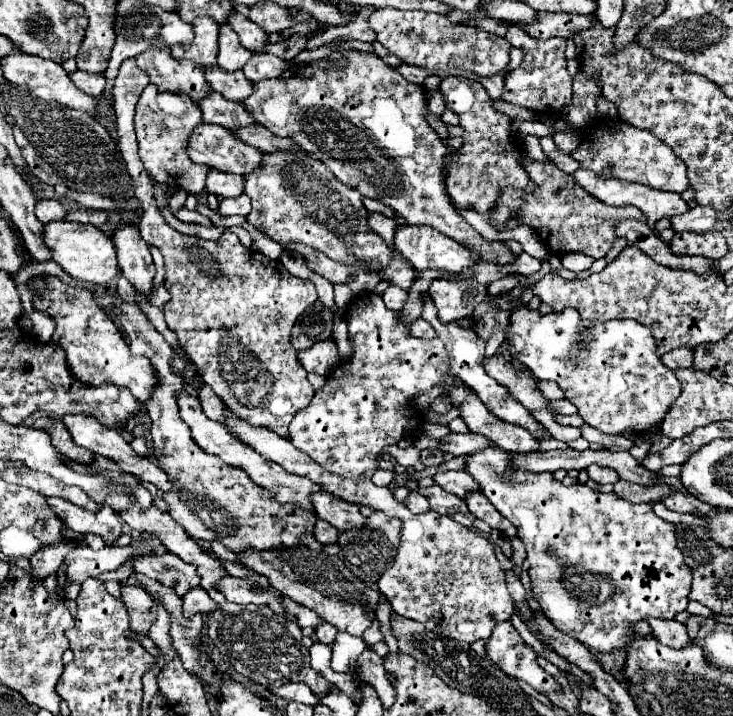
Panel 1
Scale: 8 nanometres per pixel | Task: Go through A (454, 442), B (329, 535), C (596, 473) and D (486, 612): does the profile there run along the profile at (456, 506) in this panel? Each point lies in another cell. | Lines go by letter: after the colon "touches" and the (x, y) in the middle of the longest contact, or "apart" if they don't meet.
A: apart
B: apart
C: apart
D: touches (451, 518)

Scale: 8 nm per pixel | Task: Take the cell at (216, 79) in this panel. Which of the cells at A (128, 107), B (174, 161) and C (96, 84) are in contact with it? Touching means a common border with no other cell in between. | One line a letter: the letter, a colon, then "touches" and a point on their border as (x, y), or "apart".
A: apart
B: apart
C: apart

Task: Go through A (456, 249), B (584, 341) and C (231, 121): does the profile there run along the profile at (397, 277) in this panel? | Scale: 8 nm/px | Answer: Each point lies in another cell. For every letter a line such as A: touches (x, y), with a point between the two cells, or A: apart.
A: touches (413, 267)
B: apart
C: apart

